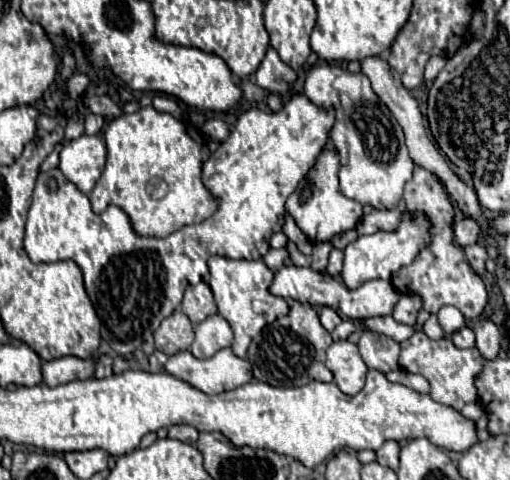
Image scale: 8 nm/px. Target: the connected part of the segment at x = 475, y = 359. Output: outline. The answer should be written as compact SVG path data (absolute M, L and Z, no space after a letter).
M416 331L410 339L402 341L402 353L400 353L400 365L404 367L404 371L408 373L420 373L422 377L428 379L432 391L432 399L448 405L456 411L460 411L466 403L476 401L476 385L474 385L474 377L480 373L482 369L482 355L480 351L468 351L468 349L458 349L454 347L450 338L442 338L438 340L428 339L422 331Z

